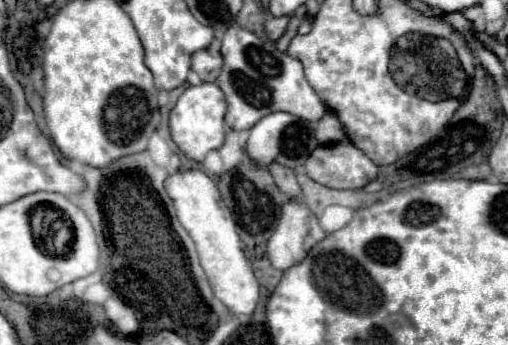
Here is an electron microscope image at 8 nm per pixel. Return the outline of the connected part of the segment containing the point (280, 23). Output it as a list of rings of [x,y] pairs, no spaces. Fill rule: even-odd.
[[[280,16],[280,18],[268,18],[266,22],[264,22],[264,32],[266,32],[266,36],[270,38],[270,40],[278,40],[282,34],[284,34],[284,30],[286,30],[286,24],[288,24],[288,16]]]

